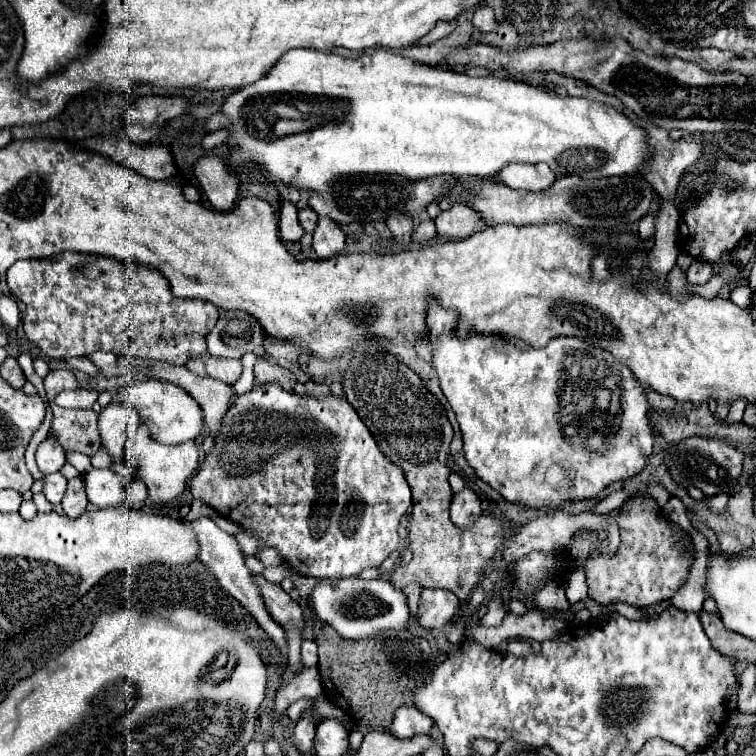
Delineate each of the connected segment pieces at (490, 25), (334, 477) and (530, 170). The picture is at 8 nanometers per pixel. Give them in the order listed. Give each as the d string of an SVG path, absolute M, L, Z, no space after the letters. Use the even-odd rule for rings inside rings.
M478 6L474 12L474 28L478 32L492 32L496 30L496 26L498 26L498 20L494 16L494 10L488 6Z
M278 384L256 386L248 394L242 394L242 396L236 394L234 396L234 402L232 402L228 414L224 416L222 430L216 438L214 450L206 456L200 472L192 478L190 492L192 492L194 498L206 502L208 506L212 506L224 518L240 524L246 530L256 530L266 546L272 546L282 554L284 562L290 566L290 570L294 574L318 576L318 578L358 576L360 570L364 570L364 568L378 568L400 546L398 524L400 524L400 518L406 514L406 510L410 506L410 486L404 478L404 472L400 468L396 468L396 464L392 464L380 452L380 448L374 442L372 434L368 432L368 428L364 426L364 422L360 420L356 410L348 404L348 400L342 400L338 396L328 396L328 398L320 398L320 400L310 396L310 394L308 396L298 396L294 392L282 390Z
M544 162L538 164L510 164L504 166L502 172L498 172L498 178L502 184L510 188L522 188L522 190L544 190L552 186L552 182L558 178Z

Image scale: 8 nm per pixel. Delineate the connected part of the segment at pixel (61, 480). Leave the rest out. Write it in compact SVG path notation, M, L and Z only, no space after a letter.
M60 472L44 476L44 490L42 492L50 504L60 504L64 498L64 492L66 492L66 478Z

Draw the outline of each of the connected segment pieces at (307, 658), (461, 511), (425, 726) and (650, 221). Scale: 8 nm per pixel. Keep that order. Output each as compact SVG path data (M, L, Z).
M302 640L302 658L304 658L304 666L316 666L318 664L316 644L312 640Z
M464 488L462 492L452 496L452 504L450 504L450 520L458 526L458 528L468 528L474 526L474 522L482 516L482 506L480 506L480 498L476 496L474 490Z
M402 706L394 714L394 722L390 726L390 732L396 734L396 738L412 738L416 734L428 734L432 730L434 722L422 714L416 706Z
M648 214L640 220L640 236L642 238L654 238L654 220L656 220L654 214Z

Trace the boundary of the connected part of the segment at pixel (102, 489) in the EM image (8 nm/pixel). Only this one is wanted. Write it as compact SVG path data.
M110 468L90 470L84 474L82 482L84 482L88 502L98 508L120 506L128 498L128 492L126 492L128 480L112 472Z

